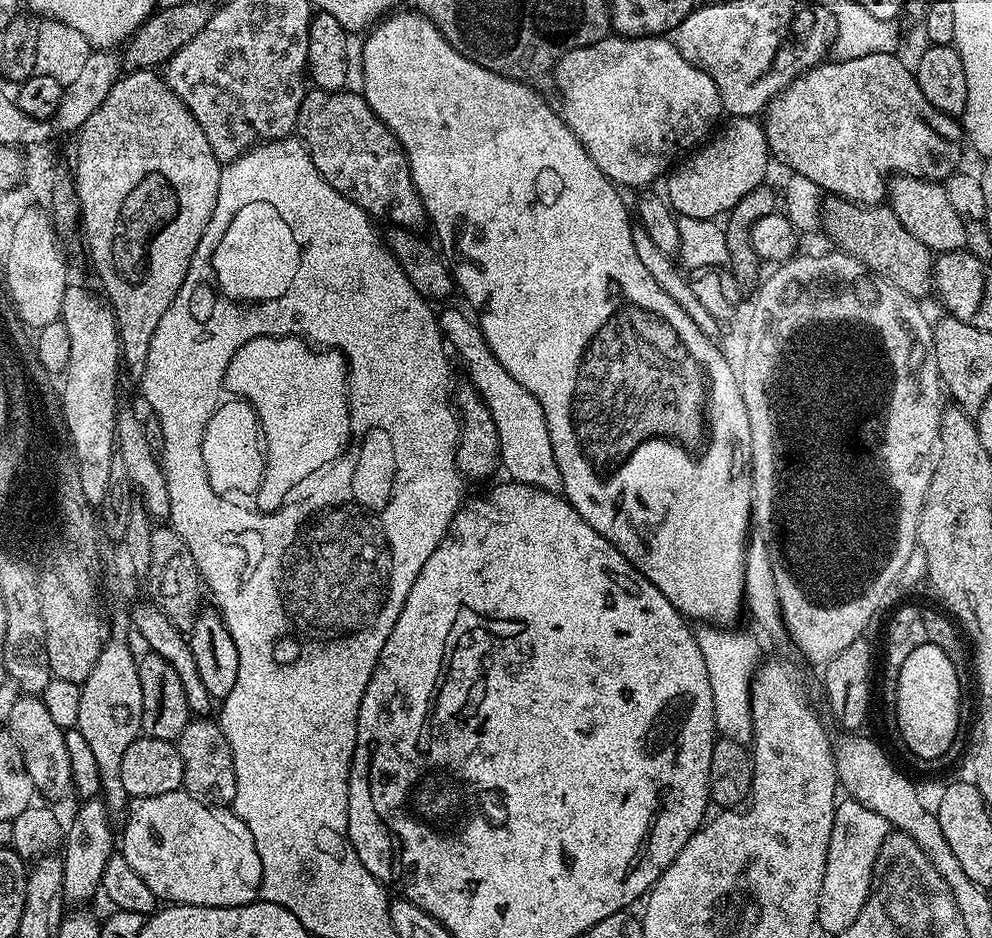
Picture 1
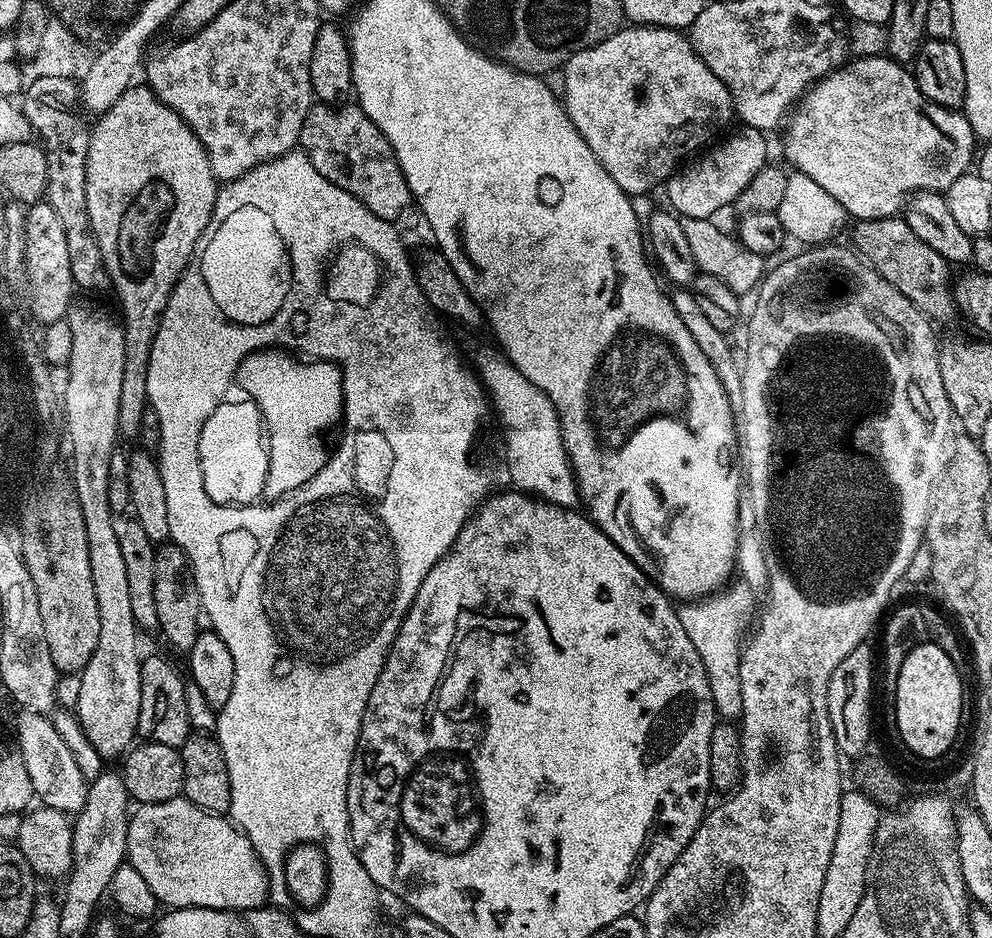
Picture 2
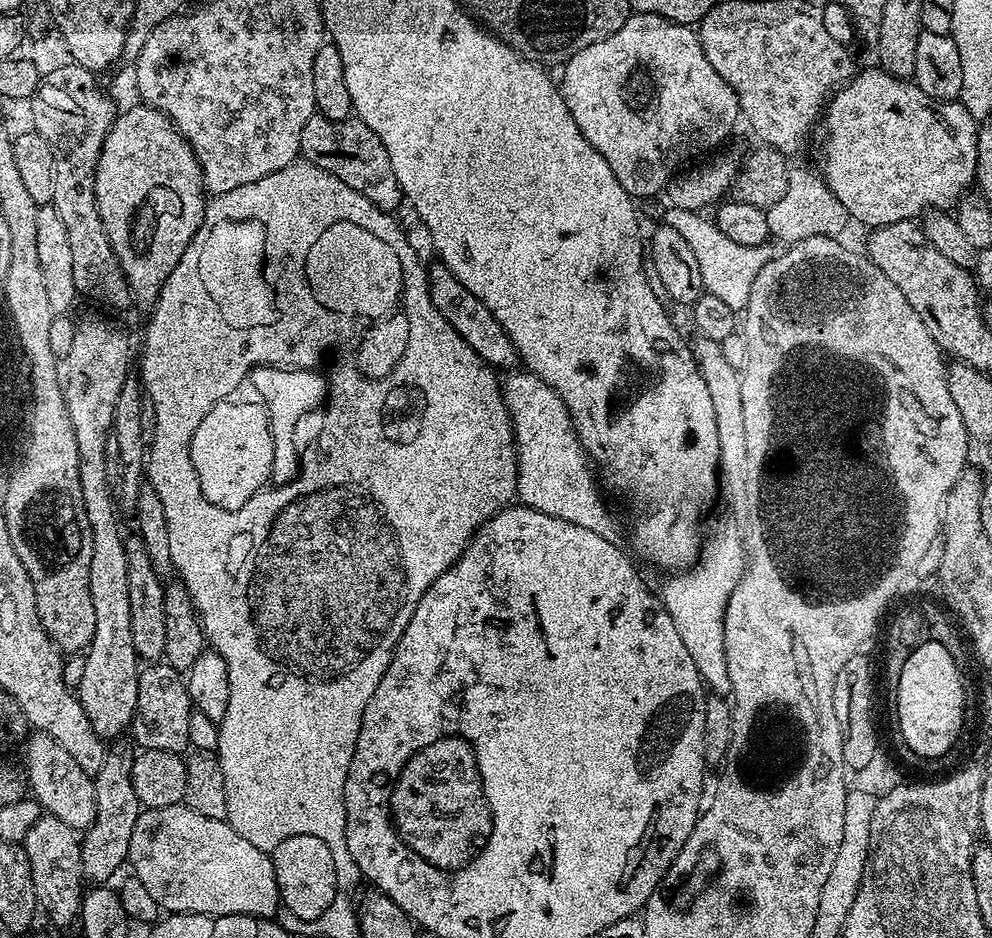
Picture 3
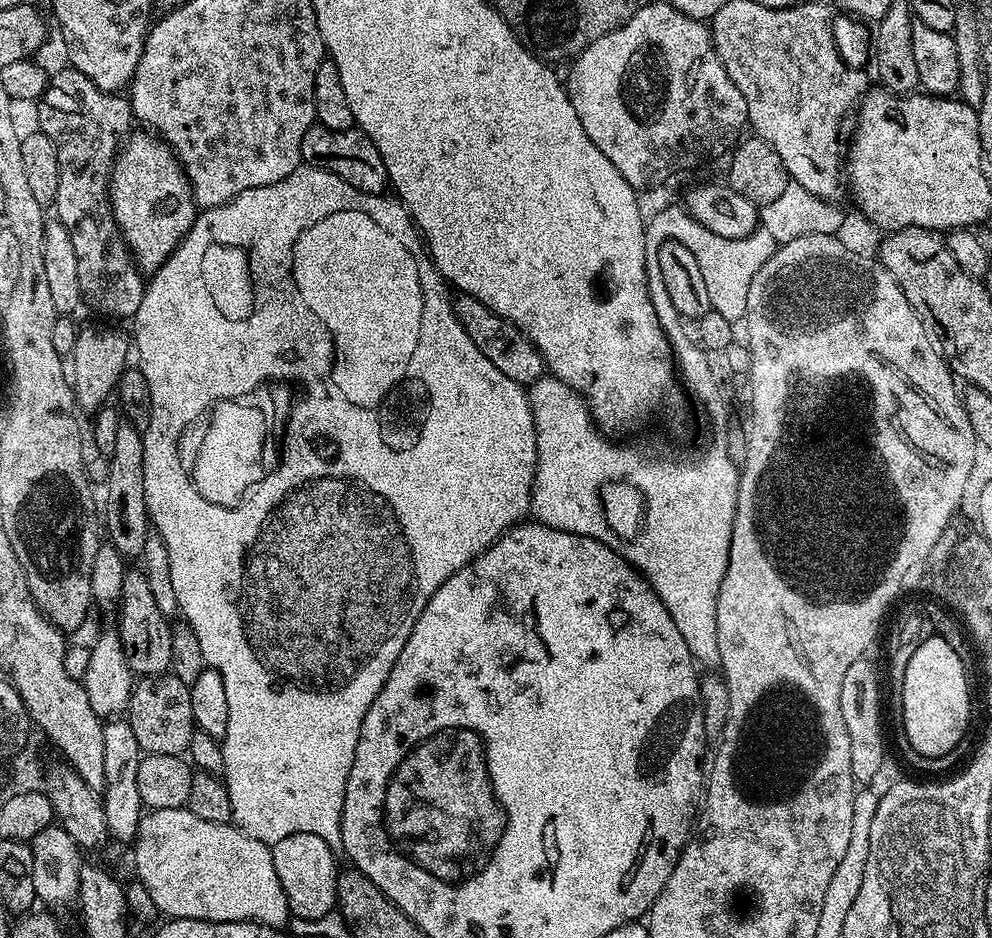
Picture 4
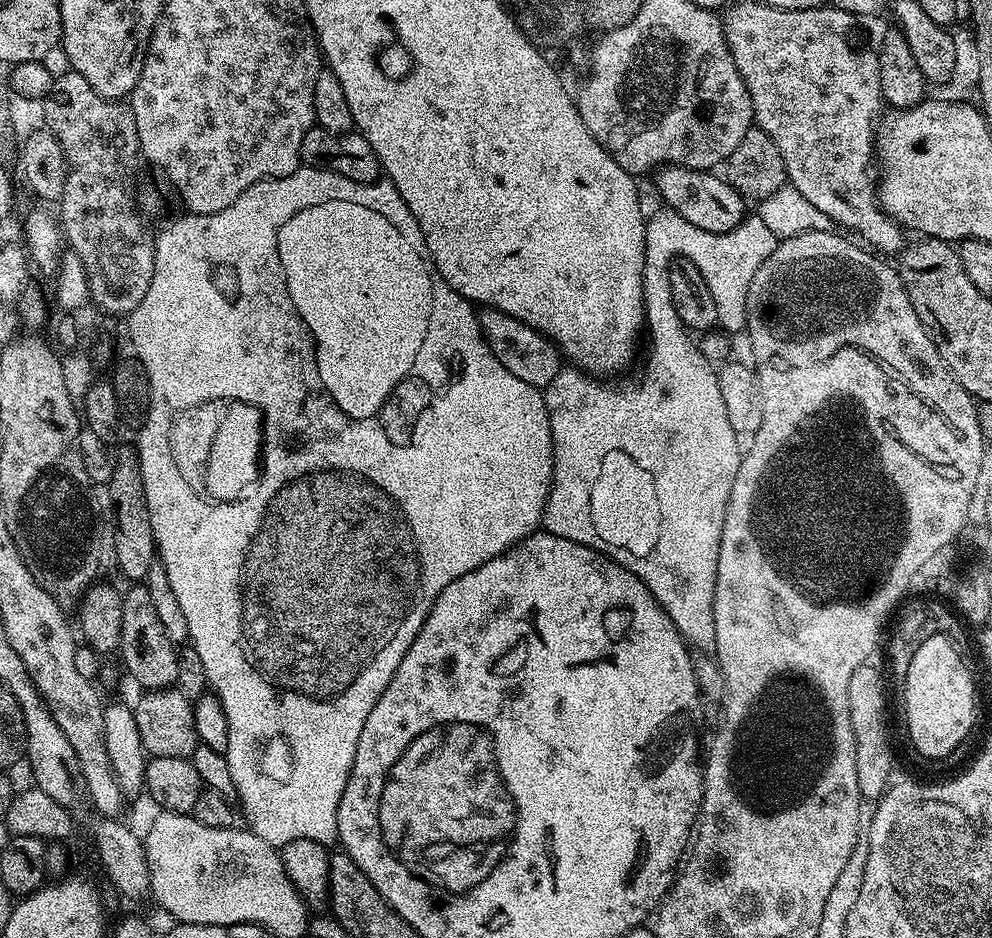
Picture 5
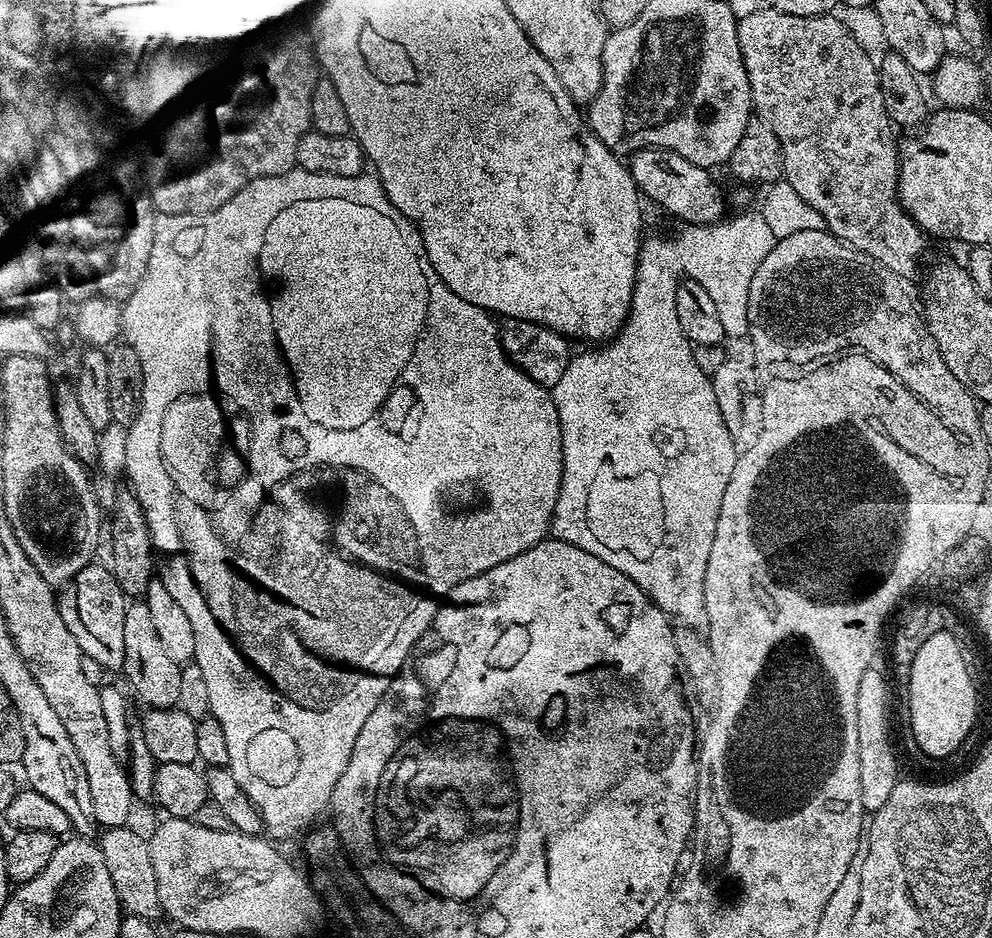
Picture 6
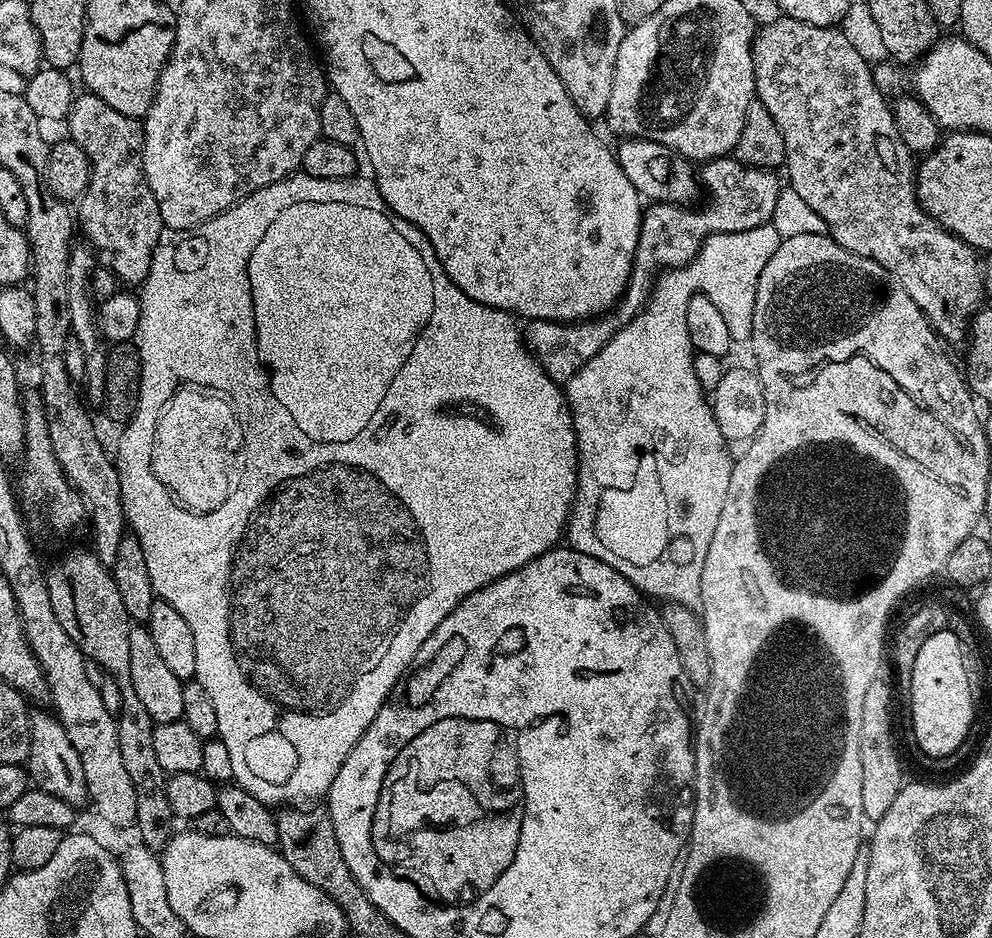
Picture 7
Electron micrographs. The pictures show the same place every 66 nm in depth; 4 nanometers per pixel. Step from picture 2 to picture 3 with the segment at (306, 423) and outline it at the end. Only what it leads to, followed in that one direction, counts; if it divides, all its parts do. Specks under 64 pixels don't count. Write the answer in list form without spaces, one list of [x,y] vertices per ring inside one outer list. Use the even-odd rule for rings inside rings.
[[[257,366],[250,373],[250,384],[257,392],[271,421],[273,438],[273,468],[271,483],[284,484],[292,480],[298,471],[298,452],[296,456],[296,427],[307,412],[315,413],[325,403],[328,394],[327,379],[319,371],[303,368],[274,368]]]

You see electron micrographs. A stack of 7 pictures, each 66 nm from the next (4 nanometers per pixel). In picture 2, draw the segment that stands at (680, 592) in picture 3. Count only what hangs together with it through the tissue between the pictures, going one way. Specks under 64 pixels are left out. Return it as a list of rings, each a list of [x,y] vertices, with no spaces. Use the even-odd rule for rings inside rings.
[[[738,586],[732,592],[721,590],[713,595],[705,596],[695,602],[684,602],[679,605],[682,630],[694,642],[694,650],[698,650],[698,658],[702,658],[702,666],[706,666],[706,678],[710,682],[710,694],[714,698],[717,713],[725,721],[737,719],[742,710],[742,686],[740,685],[740,623],[744,616],[740,611],[748,604],[749,589]]]

